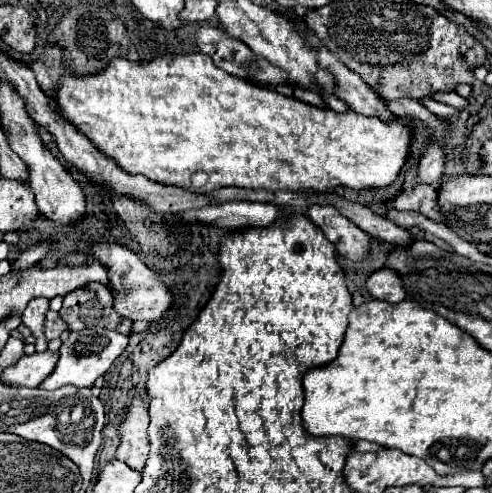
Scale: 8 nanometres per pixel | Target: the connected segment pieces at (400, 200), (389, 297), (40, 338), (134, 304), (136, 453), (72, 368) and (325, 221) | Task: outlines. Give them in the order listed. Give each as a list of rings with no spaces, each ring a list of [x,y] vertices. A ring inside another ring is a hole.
[[[419,161],[411,165],[411,169],[405,173],[405,183],[403,191],[395,199],[395,207],[399,209],[417,209],[425,217],[433,221],[441,221],[441,213],[437,211],[437,201],[435,201],[435,189],[431,185],[423,185],[417,179],[417,167]]]
[[[387,267],[367,277],[367,291],[373,299],[381,299],[389,303],[399,303],[405,299],[405,289],[401,285],[401,279],[397,277],[395,271],[389,271]]]
[[[31,299],[29,307],[23,311],[23,325],[31,329],[31,333],[35,335],[34,346],[37,351],[45,351],[47,349],[47,339],[43,335],[43,319],[45,313],[49,311],[49,301],[47,299]]]
[[[95,243],[91,247],[91,255],[109,271],[109,283],[113,283],[113,305],[121,317],[131,321],[157,321],[163,317],[173,301],[171,291],[165,287],[161,277],[135,255],[135,251],[117,243]]]
[[[139,393],[133,395],[131,405],[125,413],[123,423],[119,425],[119,447],[115,451],[115,457],[129,467],[135,467],[141,471],[147,461],[149,453],[149,439],[147,439],[147,425],[149,425],[149,415],[147,415],[147,405],[141,399]]]
[[[85,327],[83,331],[69,333],[69,339],[59,349],[59,361],[57,361],[53,373],[49,375],[49,379],[45,379],[39,385],[39,389],[51,391],[51,389],[59,389],[65,385],[93,387],[95,379],[109,371],[111,363],[123,353],[127,343],[129,343],[127,335],[111,331],[111,329],[103,329],[103,327]]]
[[[311,205],[307,209],[307,215],[327,235],[327,239],[335,243],[337,251],[343,257],[359,261],[367,255],[369,249],[367,233],[361,231],[351,219],[341,215],[335,205]]]

